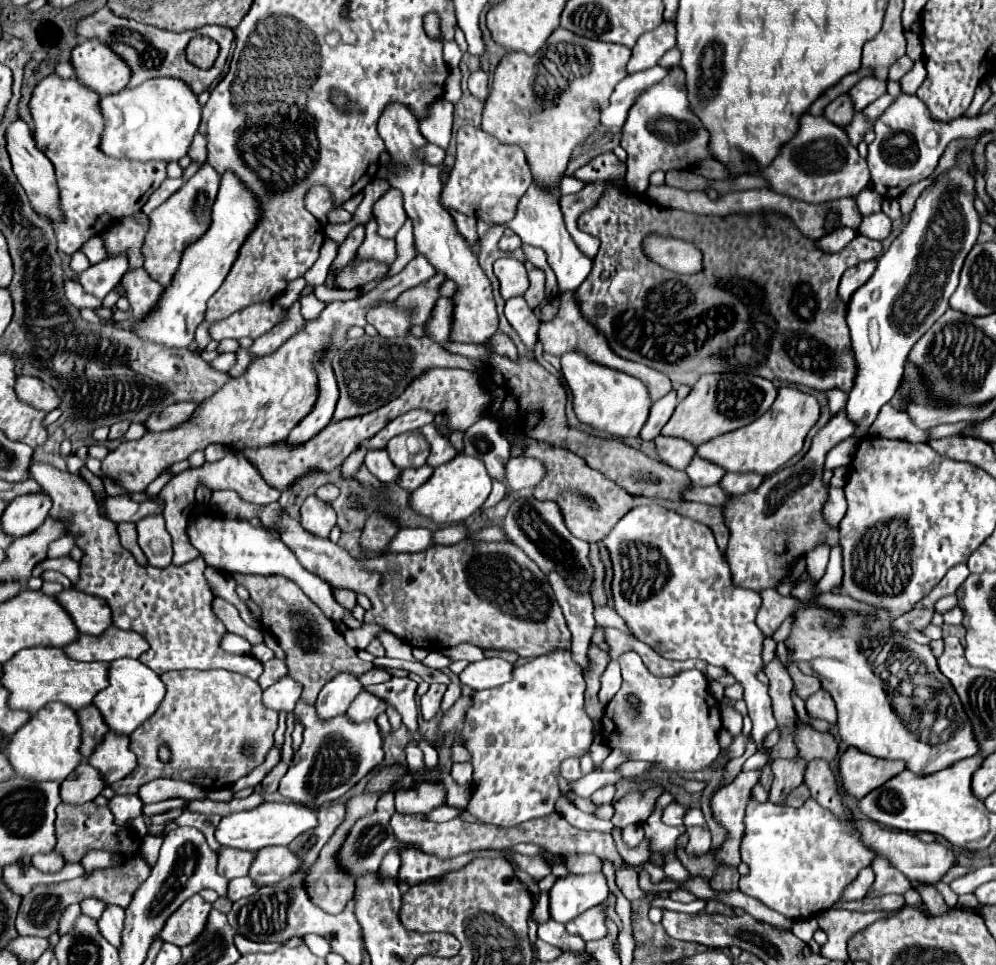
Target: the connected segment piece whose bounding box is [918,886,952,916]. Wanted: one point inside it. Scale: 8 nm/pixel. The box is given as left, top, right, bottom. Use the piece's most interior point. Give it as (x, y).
(936, 906)

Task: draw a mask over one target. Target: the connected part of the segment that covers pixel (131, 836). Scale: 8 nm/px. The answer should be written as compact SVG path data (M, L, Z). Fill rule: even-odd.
M94 802L82 804L82 806L72 806L72 804L60 804L58 806L58 818L56 818L56 836L58 844L56 850L64 854L66 862L80 862L86 850L90 848L100 848L110 854L122 856L122 862L104 870L94 870L86 872L80 878L60 882L60 884L48 884L48 886L36 886L30 894L22 898L20 912L16 918L16 930L20 936L40 936L48 938L52 932L58 930L58 918L62 910L68 904L80 902L82 898L94 896L102 902L118 904L122 908L128 906L132 900L134 890L148 878L150 864L142 856L142 838L140 834L130 828L130 826L118 826L116 820L112 818L112 812L108 806L96 806Z

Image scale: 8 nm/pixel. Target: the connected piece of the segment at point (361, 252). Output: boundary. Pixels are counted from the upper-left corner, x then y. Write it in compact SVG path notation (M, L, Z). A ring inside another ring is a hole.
M368 222L366 224L366 240L362 242L362 246L358 248L356 254L356 262L358 260L376 260L380 264L392 264L398 256L396 250L396 240L388 240L388 238L380 238L376 234L376 222Z

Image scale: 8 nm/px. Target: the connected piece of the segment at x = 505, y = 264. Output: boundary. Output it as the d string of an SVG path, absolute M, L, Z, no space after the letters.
M510 256L498 258L494 262L494 274L496 274L498 282L500 282L500 292L502 292L504 300L508 300L512 296L520 296L528 288L526 268L516 258L510 258Z

